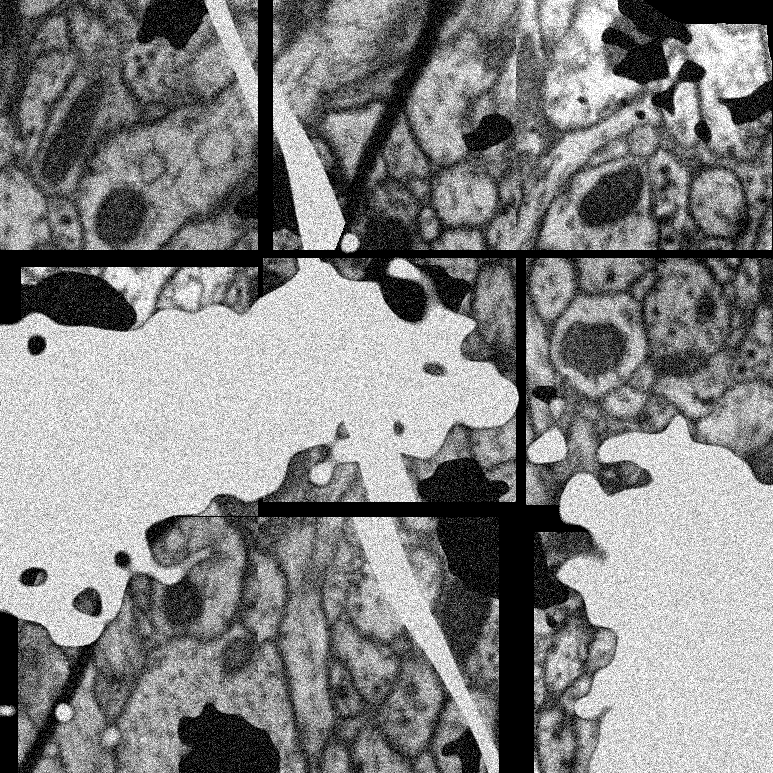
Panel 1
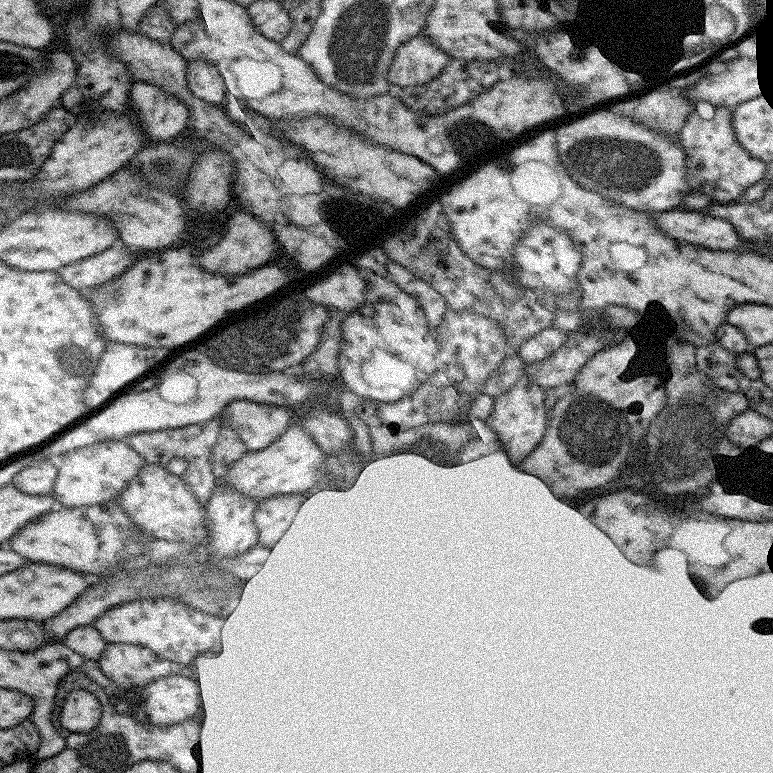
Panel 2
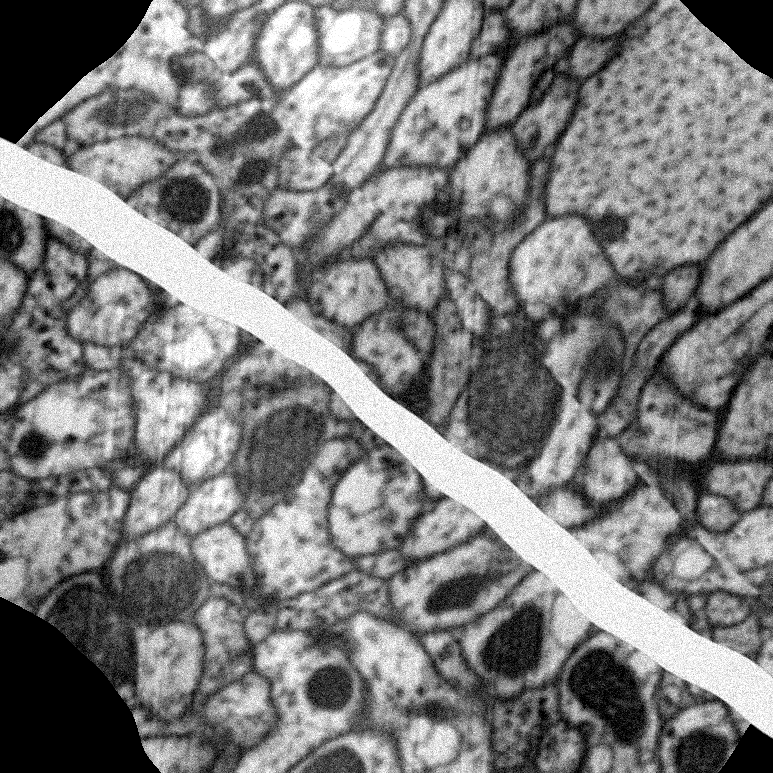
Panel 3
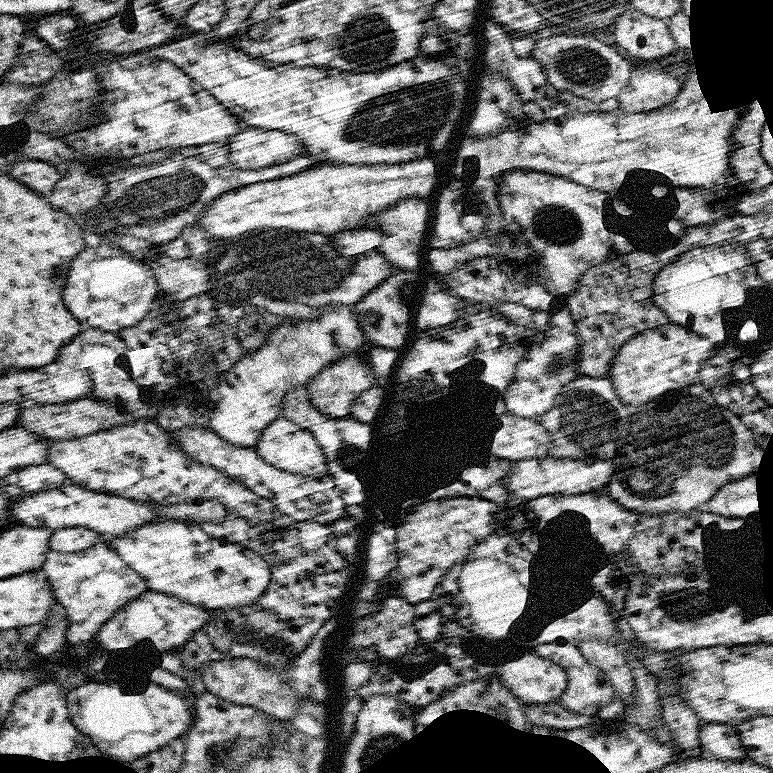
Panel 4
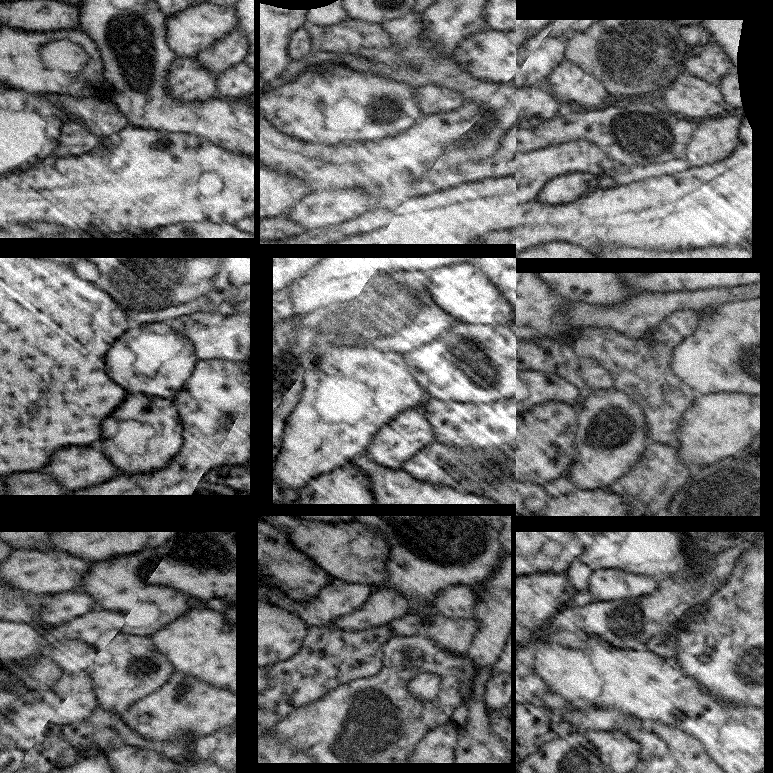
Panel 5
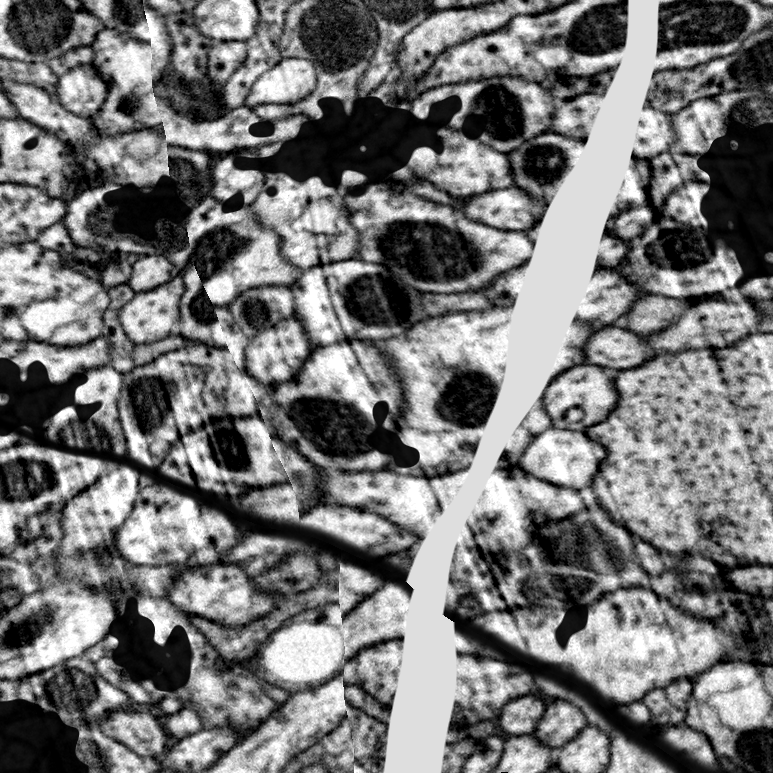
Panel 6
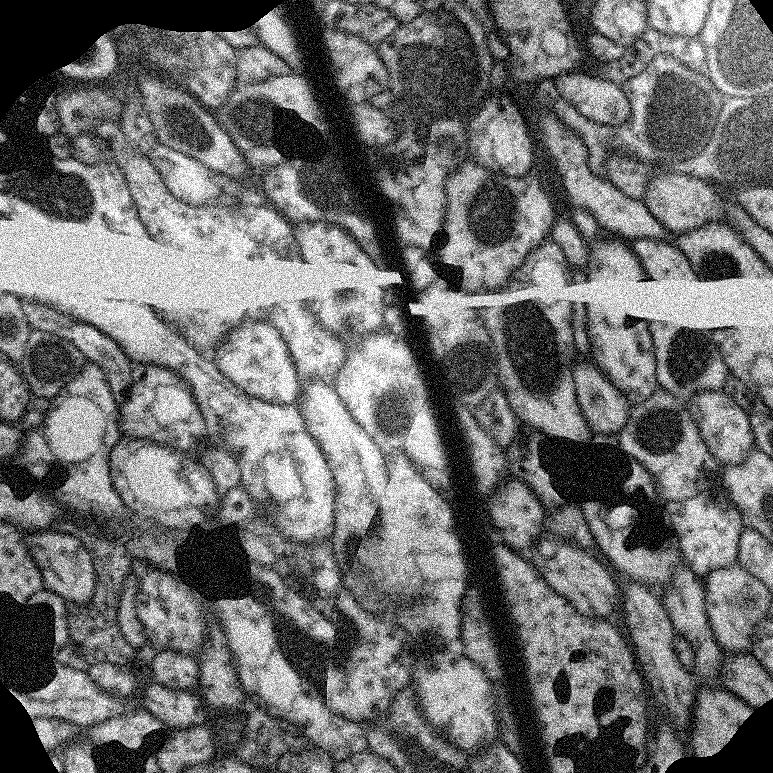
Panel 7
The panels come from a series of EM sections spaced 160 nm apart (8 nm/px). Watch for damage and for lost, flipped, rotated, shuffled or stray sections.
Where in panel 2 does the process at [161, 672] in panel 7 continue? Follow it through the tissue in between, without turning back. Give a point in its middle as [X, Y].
[205, 81]

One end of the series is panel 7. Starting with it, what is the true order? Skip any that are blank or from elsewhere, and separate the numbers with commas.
7, 6, 5, 4, 3, 2, 1

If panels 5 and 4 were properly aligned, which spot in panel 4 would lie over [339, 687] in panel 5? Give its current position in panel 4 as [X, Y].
[312, 632]

